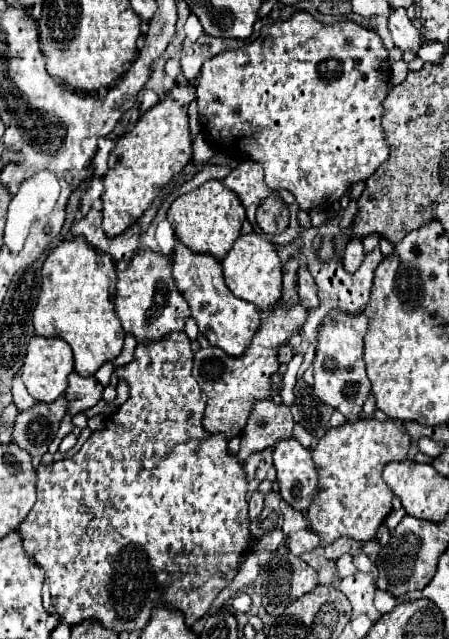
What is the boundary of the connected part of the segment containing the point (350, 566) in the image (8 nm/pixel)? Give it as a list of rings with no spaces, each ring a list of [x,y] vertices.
[[[343,554],[339,560],[337,560],[337,576],[339,578],[347,578],[351,574],[355,574],[355,564],[353,564],[353,556],[351,554]]]

